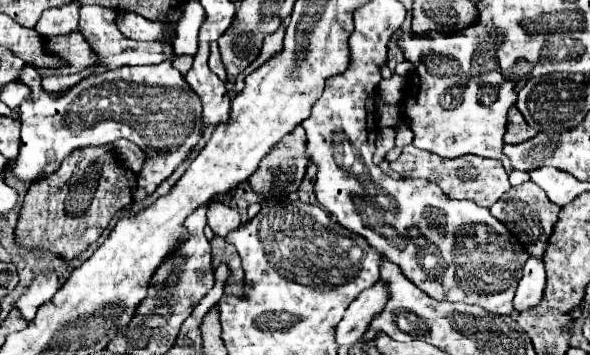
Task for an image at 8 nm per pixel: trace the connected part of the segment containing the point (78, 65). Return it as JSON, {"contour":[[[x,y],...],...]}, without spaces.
{"contour":[[[73,31],[71,35],[65,35],[65,37],[47,39],[45,47],[47,47],[47,51],[53,51],[55,55],[67,59],[69,67],[59,71],[63,75],[79,73],[81,69],[85,69],[87,65],[97,61],[97,53],[89,47],[89,43],[87,43],[87,39],[83,37],[81,31]]]}

